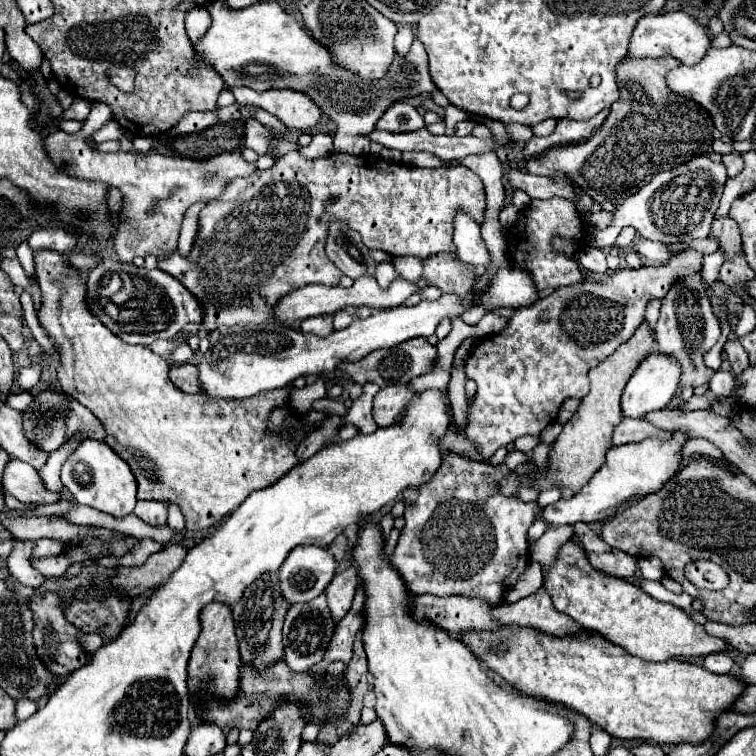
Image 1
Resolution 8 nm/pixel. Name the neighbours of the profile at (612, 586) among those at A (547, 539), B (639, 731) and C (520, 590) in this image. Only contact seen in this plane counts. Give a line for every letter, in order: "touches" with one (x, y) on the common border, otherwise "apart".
A: touches (556, 554)
B: touches (631, 653)
C: touches (542, 576)

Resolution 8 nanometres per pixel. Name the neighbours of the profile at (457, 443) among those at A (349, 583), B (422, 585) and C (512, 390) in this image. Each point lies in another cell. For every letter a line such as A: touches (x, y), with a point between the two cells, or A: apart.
A: apart
B: touches (464, 456)
C: touches (476, 446)

